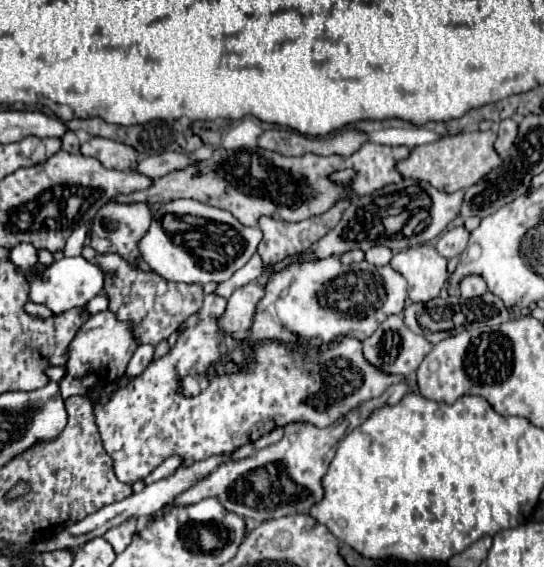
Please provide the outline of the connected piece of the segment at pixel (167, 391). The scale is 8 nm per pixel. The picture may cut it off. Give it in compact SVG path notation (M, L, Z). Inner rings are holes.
M208 294L204 298L202 310L198 312L198 324L194 328L186 328L168 354L150 362L150 366L138 378L118 388L108 404L94 404L104 450L114 460L114 472L120 482L134 484L136 480L144 480L170 456L180 456L182 466L190 466L190 462L200 462L210 456L232 454L240 446L250 444L274 428L286 426L290 422L310 422L318 428L326 428L342 418L342 414L348 410L380 396L388 386L402 380L402 376L390 376L370 366L364 360L362 344L356 338L344 338L340 342L322 346L312 346L308 342L282 344L276 340L262 340L248 348L246 340L236 340L232 334L222 334L222 330L218 330L218 318L222 316L222 310L226 310L226 300L216 294ZM222 360L240 364L242 370L234 374L208 376L208 386L198 396L186 396L182 392L182 378L190 374L206 376L210 366Z

